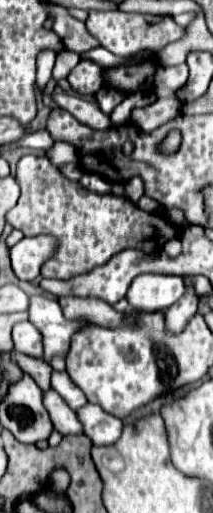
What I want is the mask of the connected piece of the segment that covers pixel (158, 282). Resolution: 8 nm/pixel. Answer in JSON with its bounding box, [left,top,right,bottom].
[126,274,184,310]

